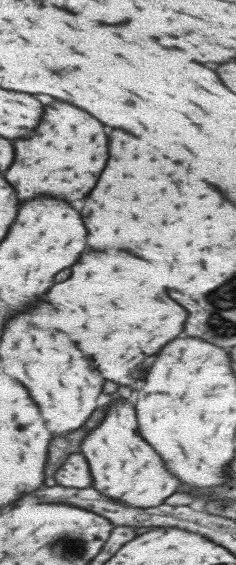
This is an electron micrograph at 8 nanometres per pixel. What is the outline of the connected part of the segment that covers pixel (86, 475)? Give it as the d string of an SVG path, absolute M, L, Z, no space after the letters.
M121 398L107 404L103 420L80 442L80 452L68 454L55 472L55 482L65 487L93 487L103 496L135 508L159 506L179 486L179 479L166 469L161 457L139 434L134 405Z

